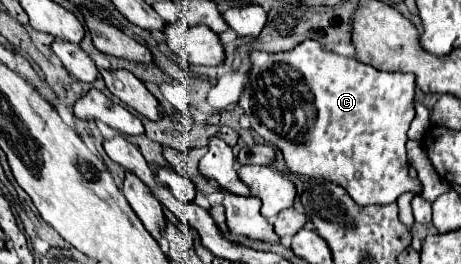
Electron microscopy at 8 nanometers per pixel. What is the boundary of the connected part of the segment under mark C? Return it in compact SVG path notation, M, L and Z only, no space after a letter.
M305 40L291 52L253 52L249 84L239 106L251 120L251 128L283 154L293 174L323 178L343 186L349 196L361 204L391 204L403 192L421 192L421 184L409 178L405 156L407 130L415 118L415 78L401 72L383 72L359 60L343 58L321 48L315 40Z

